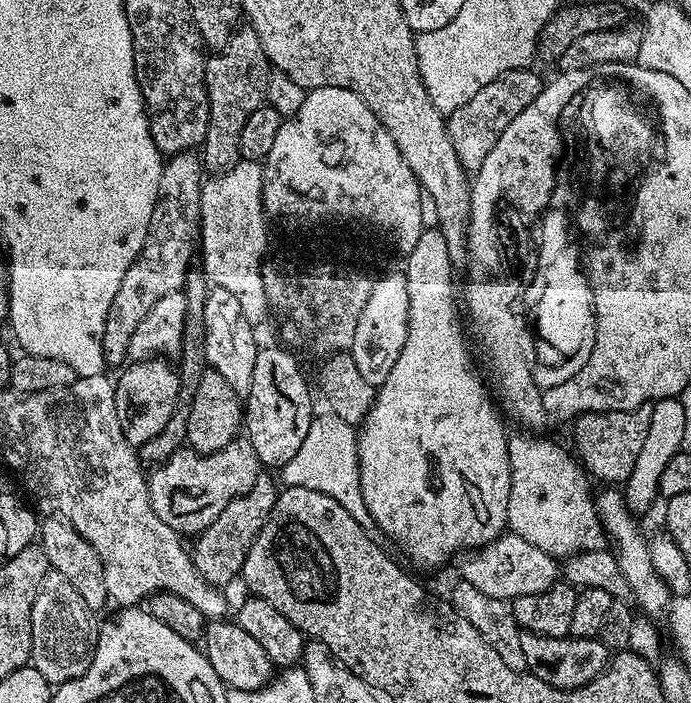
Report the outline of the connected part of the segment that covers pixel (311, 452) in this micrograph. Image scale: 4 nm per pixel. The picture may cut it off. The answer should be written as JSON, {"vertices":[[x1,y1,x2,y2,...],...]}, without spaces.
{"vertices":[[324,410,321,416,320,413,313,415,306,442,302,442,298,454,294,454,294,458,284,464,282,475,285,480,283,483,289,488,316,488,322,494,334,498,334,502,338,502,338,506,342,506,346,514,354,518,354,522,368,530,373,527,373,522,362,496,357,439,357,429,342,422,338,414]]}

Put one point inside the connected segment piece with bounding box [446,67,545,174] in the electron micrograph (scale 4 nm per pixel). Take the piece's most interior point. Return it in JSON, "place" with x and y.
{"place":[473,128]}

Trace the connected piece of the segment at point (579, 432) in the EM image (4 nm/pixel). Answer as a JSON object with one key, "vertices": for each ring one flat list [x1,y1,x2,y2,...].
{"vertices":[[643,404,634,410,621,412,583,412,576,417,572,428,572,440,576,443,575,455,589,477,605,480,605,485,620,486,630,478,634,462,646,442,650,430,652,404]]}

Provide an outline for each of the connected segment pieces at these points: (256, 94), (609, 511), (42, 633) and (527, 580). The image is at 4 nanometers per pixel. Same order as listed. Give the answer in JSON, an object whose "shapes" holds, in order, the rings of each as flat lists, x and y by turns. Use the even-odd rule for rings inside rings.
{"shapes":[[[250,26,237,27,225,48,209,55,204,61,204,85,208,95,208,129,202,145,202,164,209,173,219,174,230,170,238,160,238,138,246,118,265,103,264,91,270,65,268,55,262,50,256,32]],[[604,490,608,492,599,493,598,511,600,522,604,525,604,531,611,547,616,555,617,566,629,583,631,599,636,599,635,607,641,608,643,615,648,618,663,617,668,611,669,604,674,597,672,591,658,578,658,570,654,570,654,562,650,562,650,550,648,549,649,537,640,533,640,524,637,517,628,509,624,503,624,497,619,491],[613,544,613,545,612,545]],[[57,579,41,588,32,611,31,667,37,668,49,685,59,686,86,674,96,653,97,621,92,621,93,609,82,602,82,594,70,582]],[[509,531,497,540,469,551,461,560,464,561,460,564,459,579,470,582,470,586,482,590,482,594,490,594,490,598,509,602,526,594,542,594,562,576,561,565,553,556,546,554,546,550,538,550,538,546,526,542,526,538,518,538,518,534]]]}

